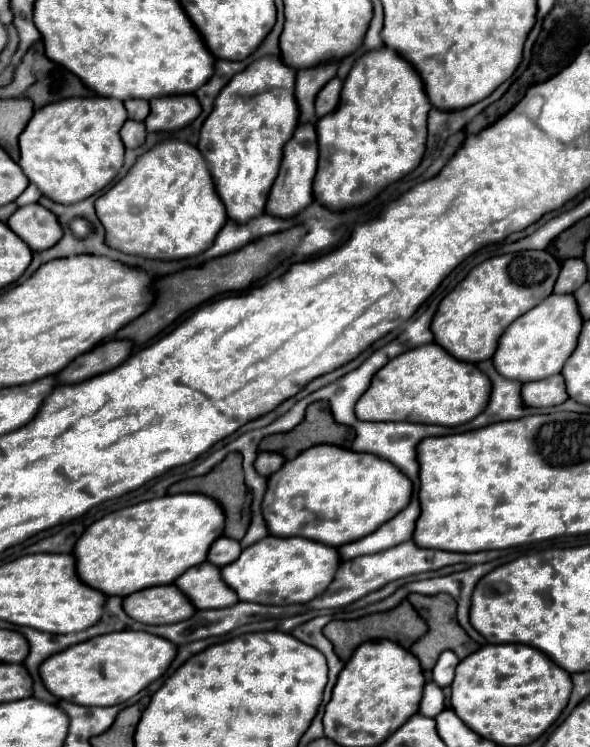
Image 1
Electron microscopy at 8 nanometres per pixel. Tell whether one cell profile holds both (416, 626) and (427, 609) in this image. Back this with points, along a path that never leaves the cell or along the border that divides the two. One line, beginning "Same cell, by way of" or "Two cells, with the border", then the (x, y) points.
Two cells, with the border (407, 599), (428, 626), (427, 633), (420, 637), (409, 650)

